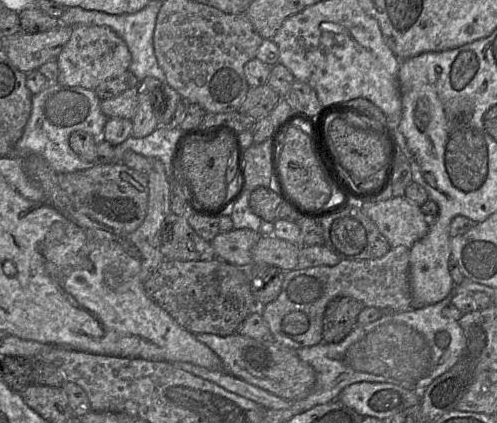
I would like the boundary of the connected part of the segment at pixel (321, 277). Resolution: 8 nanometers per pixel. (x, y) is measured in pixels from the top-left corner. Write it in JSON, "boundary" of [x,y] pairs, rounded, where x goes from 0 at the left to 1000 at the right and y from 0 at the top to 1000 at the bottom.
{"boundary":[[[803,579],[748,612],[686,612],[676,626],[594,634],[569,645],[559,702],[523,723],[529,754],[541,771],[551,811],[600,825],[650,806],[650,747],[660,716],[680,700],[702,700],[734,726],[767,733],[815,735],[825,730],[829,693],[823,664],[823,586]]]}

